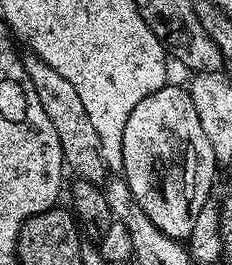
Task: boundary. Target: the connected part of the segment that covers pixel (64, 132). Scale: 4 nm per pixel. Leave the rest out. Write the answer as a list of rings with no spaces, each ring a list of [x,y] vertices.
[[[30,53],[22,56],[25,73],[29,73],[29,81],[33,81],[33,90],[41,97],[41,109],[53,121],[53,129],[57,129],[57,141],[61,141],[61,153],[68,172],[72,176],[87,179],[90,183],[99,183],[104,178],[105,168],[99,152],[99,138],[89,122],[87,107],[81,105],[81,97],[77,97],[77,89],[57,73],[57,69],[45,65],[37,56]]]

